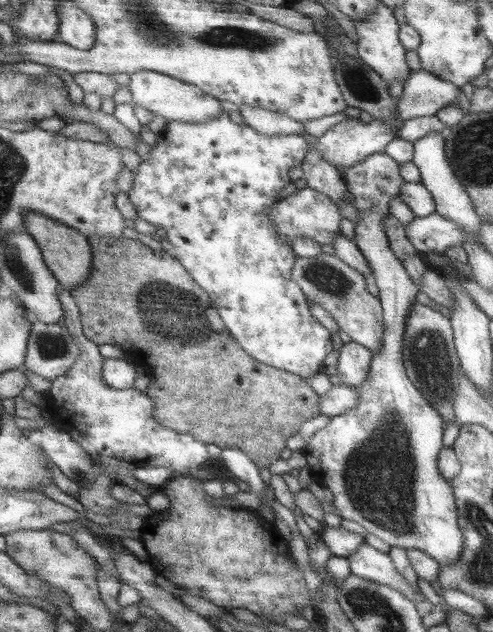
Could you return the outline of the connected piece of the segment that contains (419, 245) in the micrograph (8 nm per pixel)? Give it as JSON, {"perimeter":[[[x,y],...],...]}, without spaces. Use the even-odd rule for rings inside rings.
{"perimeter":[[[433,212],[423,217],[413,217],[409,225],[403,227],[411,245],[425,253],[443,252],[447,246],[461,246],[465,232],[455,222]]]}

